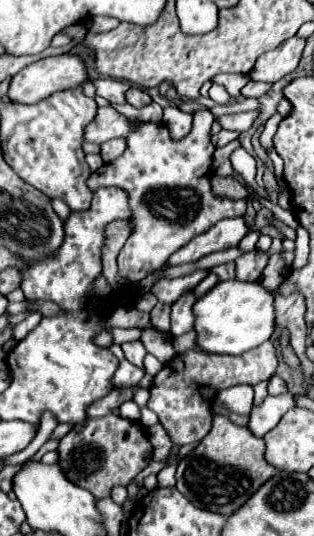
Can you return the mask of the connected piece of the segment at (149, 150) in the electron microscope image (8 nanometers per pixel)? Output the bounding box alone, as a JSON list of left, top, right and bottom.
[85,106,247,282]

